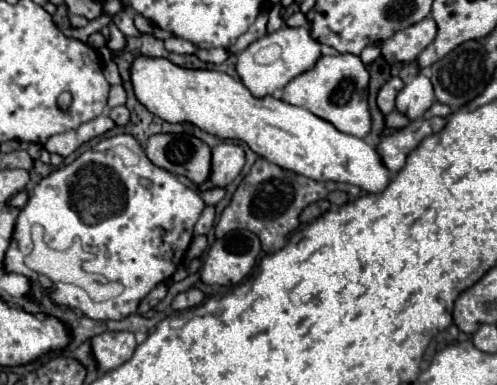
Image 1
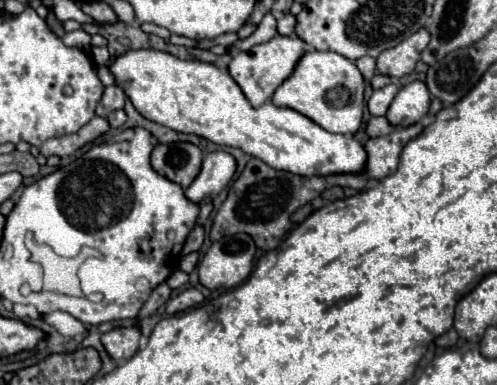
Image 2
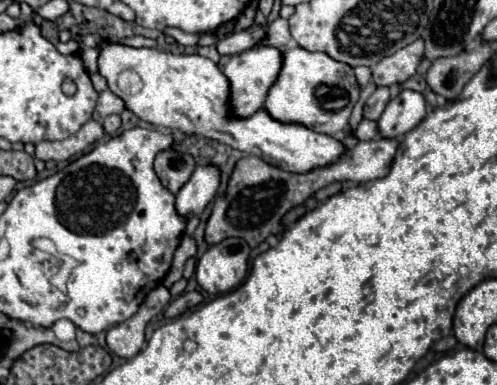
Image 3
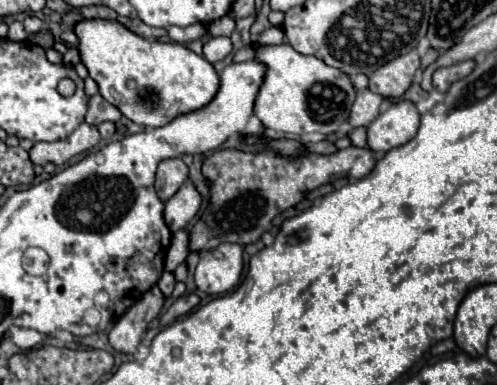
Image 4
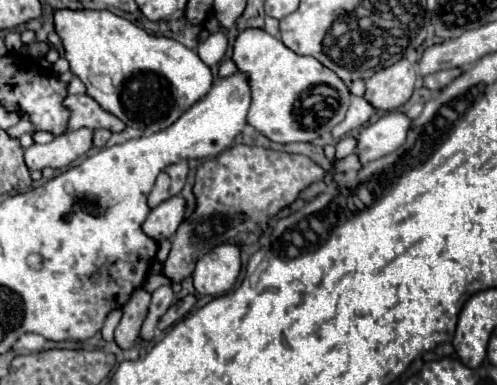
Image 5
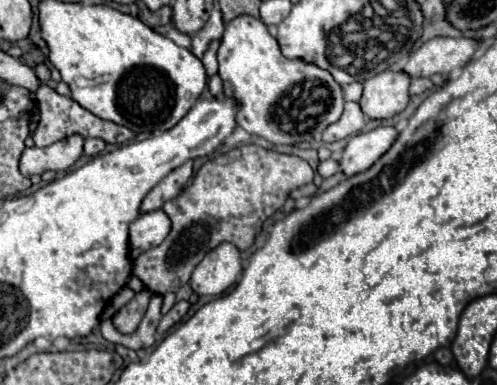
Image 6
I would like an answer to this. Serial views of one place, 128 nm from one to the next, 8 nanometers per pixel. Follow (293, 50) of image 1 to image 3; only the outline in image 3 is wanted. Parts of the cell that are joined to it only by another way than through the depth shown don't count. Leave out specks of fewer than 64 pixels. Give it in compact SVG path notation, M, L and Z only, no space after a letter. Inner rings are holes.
M258 46L252 50L244 50L228 60L224 66L224 76L230 80L230 98L228 104L232 108L234 118L250 118L254 112L262 108L262 102L266 98L268 88L276 80L278 72L282 66L282 54L278 48L268 48L268 46Z

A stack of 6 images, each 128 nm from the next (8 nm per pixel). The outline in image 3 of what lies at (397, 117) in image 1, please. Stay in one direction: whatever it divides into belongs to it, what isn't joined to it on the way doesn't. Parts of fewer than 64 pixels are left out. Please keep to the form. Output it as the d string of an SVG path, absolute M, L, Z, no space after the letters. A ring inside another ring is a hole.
M362 120L360 124L358 124L358 128L356 128L356 138L358 140L374 140L378 136L378 132L376 132L376 122L372 122L372 120Z

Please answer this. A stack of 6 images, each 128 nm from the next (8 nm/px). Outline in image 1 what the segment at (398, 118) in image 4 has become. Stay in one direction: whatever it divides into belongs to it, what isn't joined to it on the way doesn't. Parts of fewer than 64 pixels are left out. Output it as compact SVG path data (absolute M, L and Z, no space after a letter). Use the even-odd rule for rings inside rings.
M418 74L410 84L406 84L396 96L396 110L404 114L408 120L422 118L424 112L434 102L434 90L426 76Z

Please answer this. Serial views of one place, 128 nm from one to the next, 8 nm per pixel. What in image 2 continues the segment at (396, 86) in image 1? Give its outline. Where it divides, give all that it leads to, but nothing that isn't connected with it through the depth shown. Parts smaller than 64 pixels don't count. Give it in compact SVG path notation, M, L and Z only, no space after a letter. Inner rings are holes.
M388 84L388 86L380 88L380 90L374 90L374 94L368 100L368 112L372 116L384 116L388 106L390 106L390 102L396 96L396 92L398 92L398 88L394 84Z

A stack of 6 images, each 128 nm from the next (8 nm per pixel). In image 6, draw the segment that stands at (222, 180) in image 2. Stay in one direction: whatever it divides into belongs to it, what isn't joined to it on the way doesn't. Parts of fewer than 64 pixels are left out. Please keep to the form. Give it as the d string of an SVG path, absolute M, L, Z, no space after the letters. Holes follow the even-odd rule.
M162 210L140 214L128 228L128 232L130 232L130 238L128 238L130 260L134 260L140 252L146 252L146 250L158 246L168 236L168 228L170 228L168 216L164 216Z

